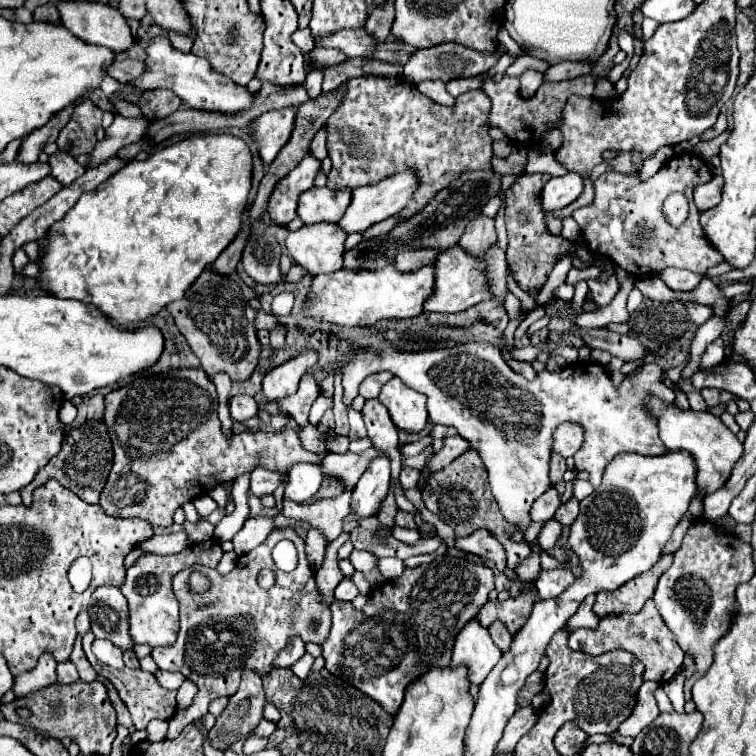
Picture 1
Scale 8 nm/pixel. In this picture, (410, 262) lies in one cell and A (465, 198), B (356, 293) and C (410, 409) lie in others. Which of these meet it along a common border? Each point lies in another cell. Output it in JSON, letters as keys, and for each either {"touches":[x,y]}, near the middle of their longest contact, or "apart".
{"A":{"touches":[413,251]},"B":{"touches":[413,269]},"C":"apart"}

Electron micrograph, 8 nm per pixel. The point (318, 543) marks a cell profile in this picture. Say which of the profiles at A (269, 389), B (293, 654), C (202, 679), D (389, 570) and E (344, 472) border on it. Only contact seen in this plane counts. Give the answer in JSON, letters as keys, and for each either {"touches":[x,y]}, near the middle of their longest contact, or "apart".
{"A":"apart","B":"apart","C":{"touches":[306,555]},"D":"apart","E":"apart"}

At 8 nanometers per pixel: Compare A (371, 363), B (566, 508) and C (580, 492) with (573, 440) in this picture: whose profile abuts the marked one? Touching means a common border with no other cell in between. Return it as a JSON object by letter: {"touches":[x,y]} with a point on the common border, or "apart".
{"A":{"touches":[563,423]},"B":"apart","C":"apart"}

